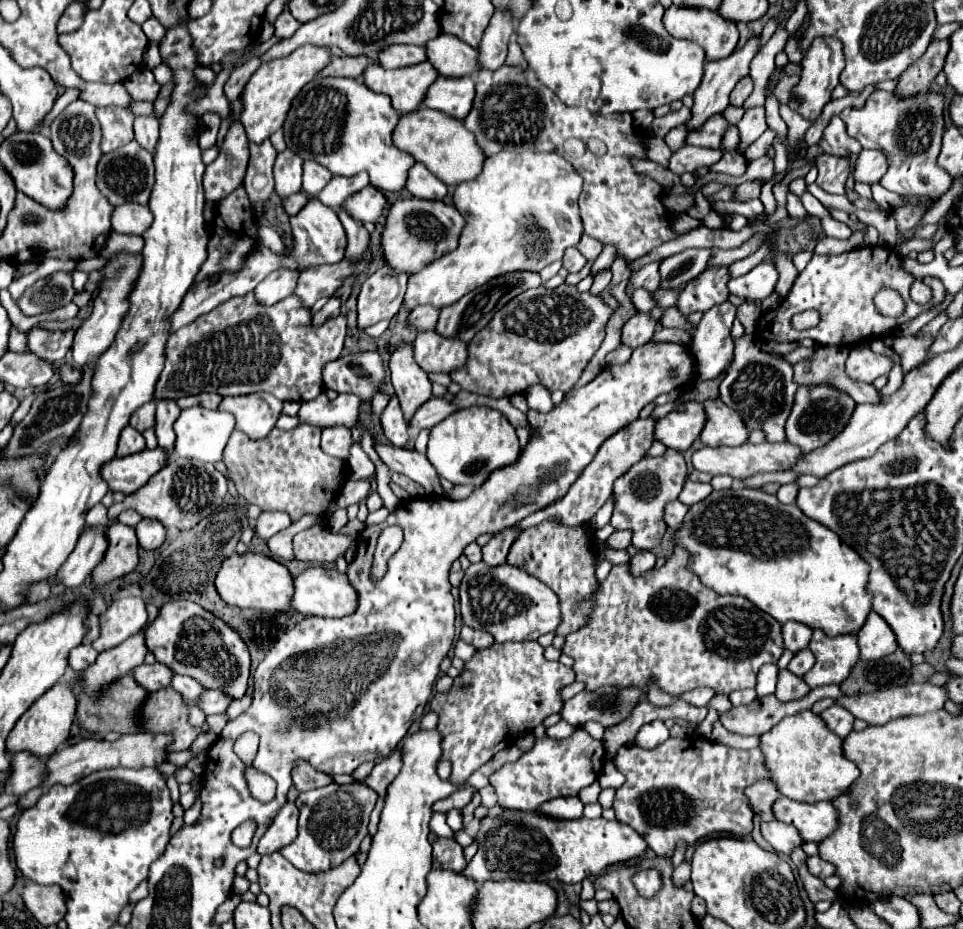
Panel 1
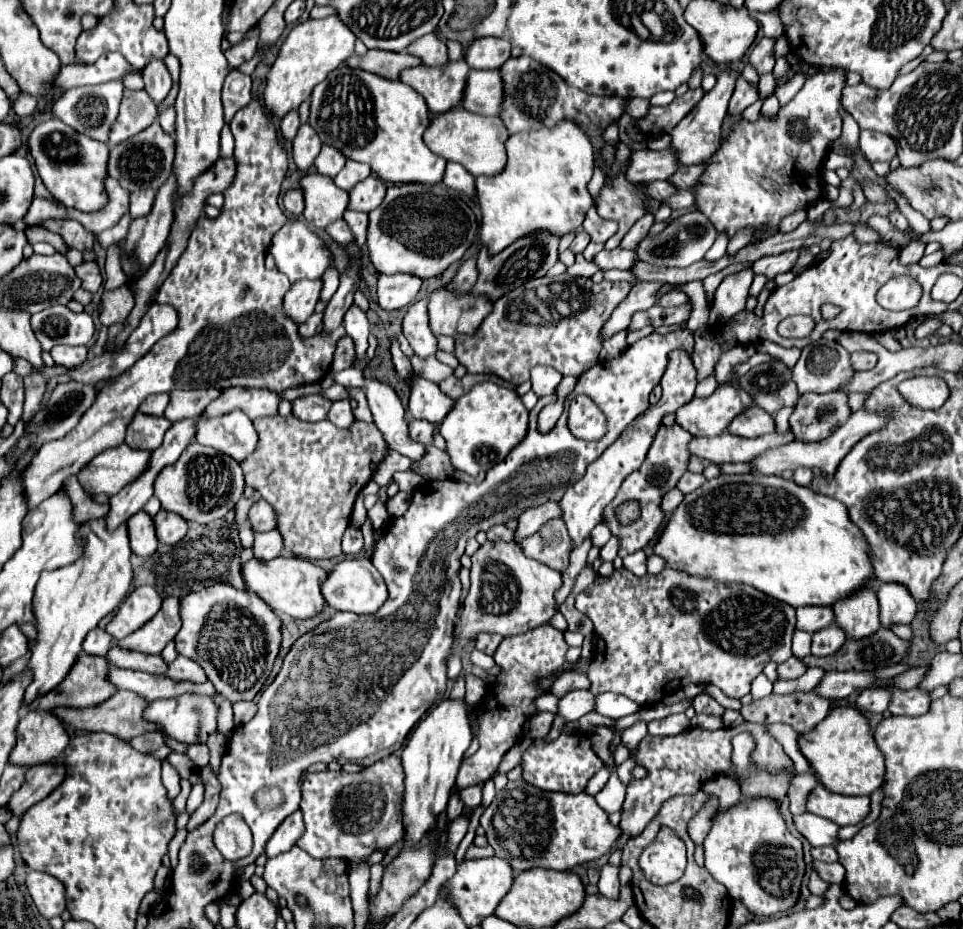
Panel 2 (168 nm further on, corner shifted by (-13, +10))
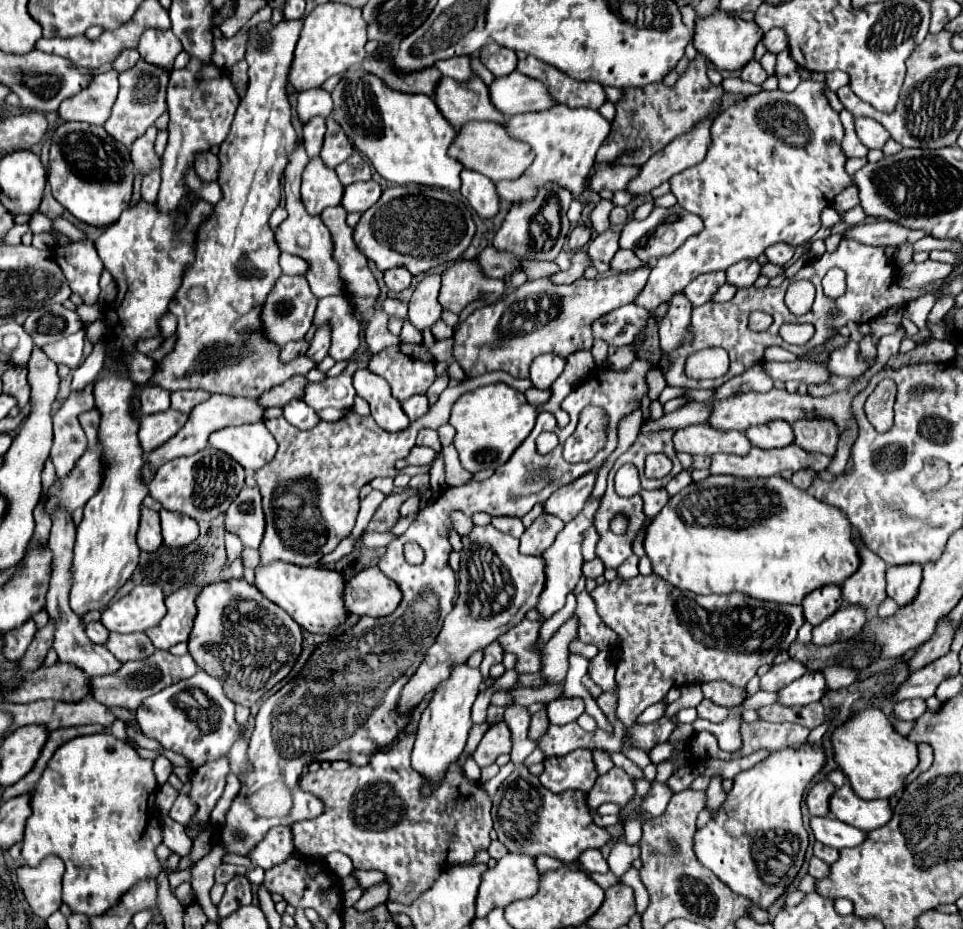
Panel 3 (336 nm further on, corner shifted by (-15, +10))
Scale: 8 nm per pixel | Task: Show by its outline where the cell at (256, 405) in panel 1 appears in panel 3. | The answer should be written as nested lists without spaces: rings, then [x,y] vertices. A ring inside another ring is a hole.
[[[211,395],[205,403],[199,403],[191,413],[189,413],[189,421],[187,425],[175,435],[171,437],[171,441],[167,441],[165,445],[159,445],[159,449],[153,449],[147,453],[147,463],[149,463],[149,471],[151,475],[157,473],[157,469],[177,457],[185,457],[185,455],[193,455],[199,453],[207,447],[207,439],[215,429],[223,429],[229,425],[245,425],[245,423],[255,423],[263,419],[263,407],[259,407],[257,401],[247,401],[245,397],[223,397],[223,395]]]

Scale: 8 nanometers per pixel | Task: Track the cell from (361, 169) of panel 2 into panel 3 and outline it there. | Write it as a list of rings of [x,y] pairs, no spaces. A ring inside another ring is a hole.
[[[353,153],[347,161],[343,161],[341,165],[337,165],[335,171],[337,171],[339,181],[343,185],[351,185],[355,181],[367,181],[367,179],[371,179],[369,163],[359,153]]]

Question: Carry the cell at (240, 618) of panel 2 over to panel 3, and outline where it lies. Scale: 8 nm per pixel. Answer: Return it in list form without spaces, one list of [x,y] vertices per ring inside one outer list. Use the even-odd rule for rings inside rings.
[[[233,579],[211,583],[199,593],[197,605],[199,615],[195,617],[195,627],[189,637],[189,653],[201,669],[207,669],[207,673],[213,673],[213,677],[223,681],[223,689],[231,701],[251,707],[291,673],[303,651],[303,629],[279,605],[263,597],[255,585],[251,587],[245,581]]]

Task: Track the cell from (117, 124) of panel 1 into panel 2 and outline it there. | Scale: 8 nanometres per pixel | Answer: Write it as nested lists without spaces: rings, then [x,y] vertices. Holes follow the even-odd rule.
[[[125,89],[117,121],[113,123],[113,131],[109,133],[111,145],[117,145],[137,135],[139,131],[147,129],[155,119],[157,119],[157,107],[153,105],[153,101],[149,101],[149,95],[145,91]]]

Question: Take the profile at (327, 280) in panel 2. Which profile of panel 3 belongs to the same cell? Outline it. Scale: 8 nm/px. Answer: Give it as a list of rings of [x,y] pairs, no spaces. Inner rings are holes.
[[[323,297],[319,299],[315,319],[313,321],[329,321],[331,323],[331,347],[329,355],[335,361],[347,361],[353,357],[359,347],[361,323],[353,317],[347,297]]]

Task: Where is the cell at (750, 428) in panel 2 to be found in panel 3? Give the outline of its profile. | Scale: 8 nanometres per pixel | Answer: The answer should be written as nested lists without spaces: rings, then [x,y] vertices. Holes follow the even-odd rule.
[[[771,421],[771,425],[755,425],[745,431],[751,445],[761,449],[779,449],[795,441],[793,427],[785,421]]]

